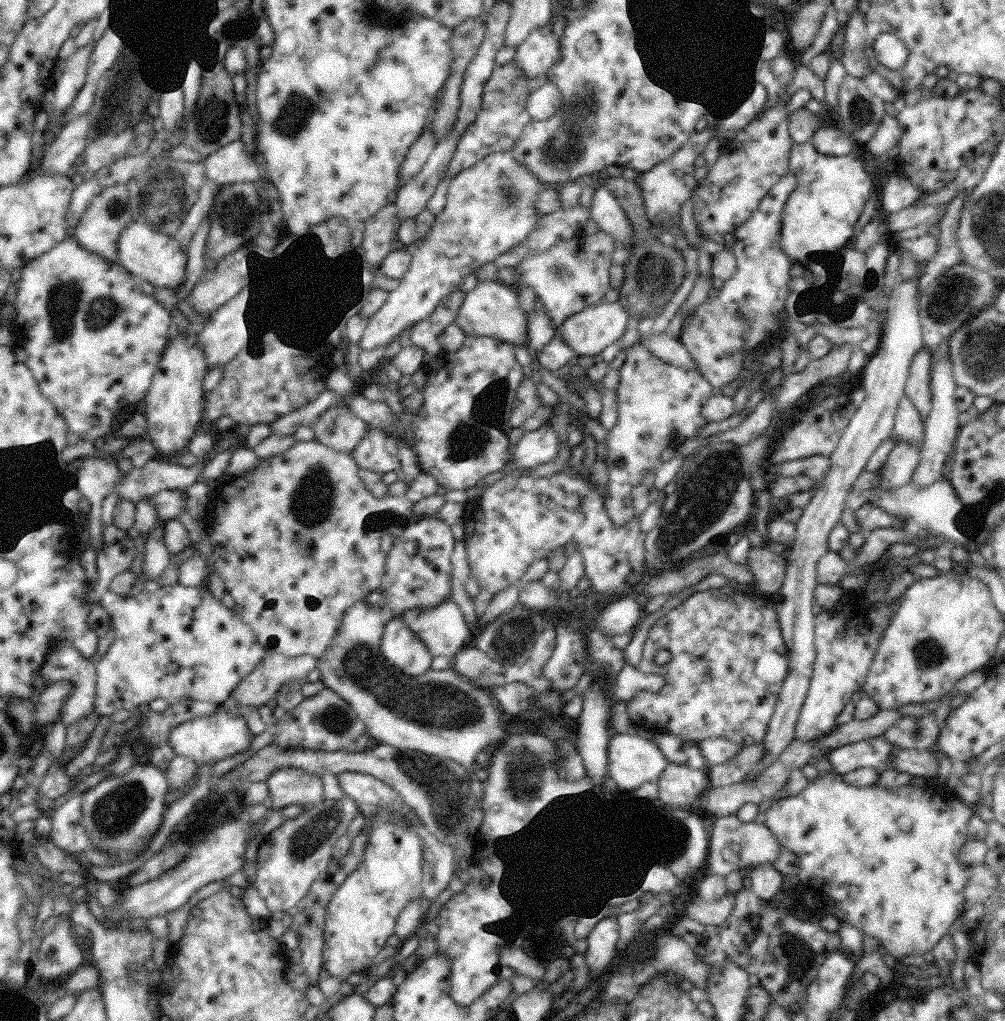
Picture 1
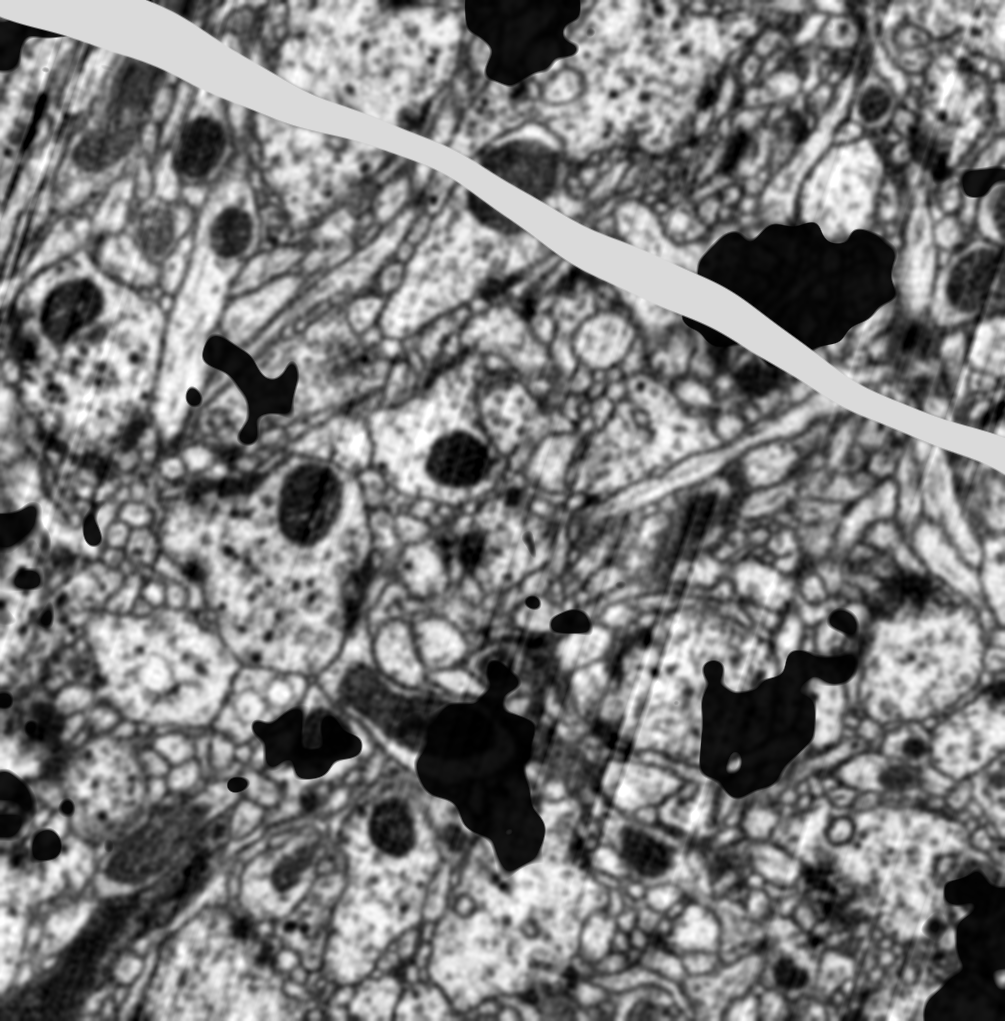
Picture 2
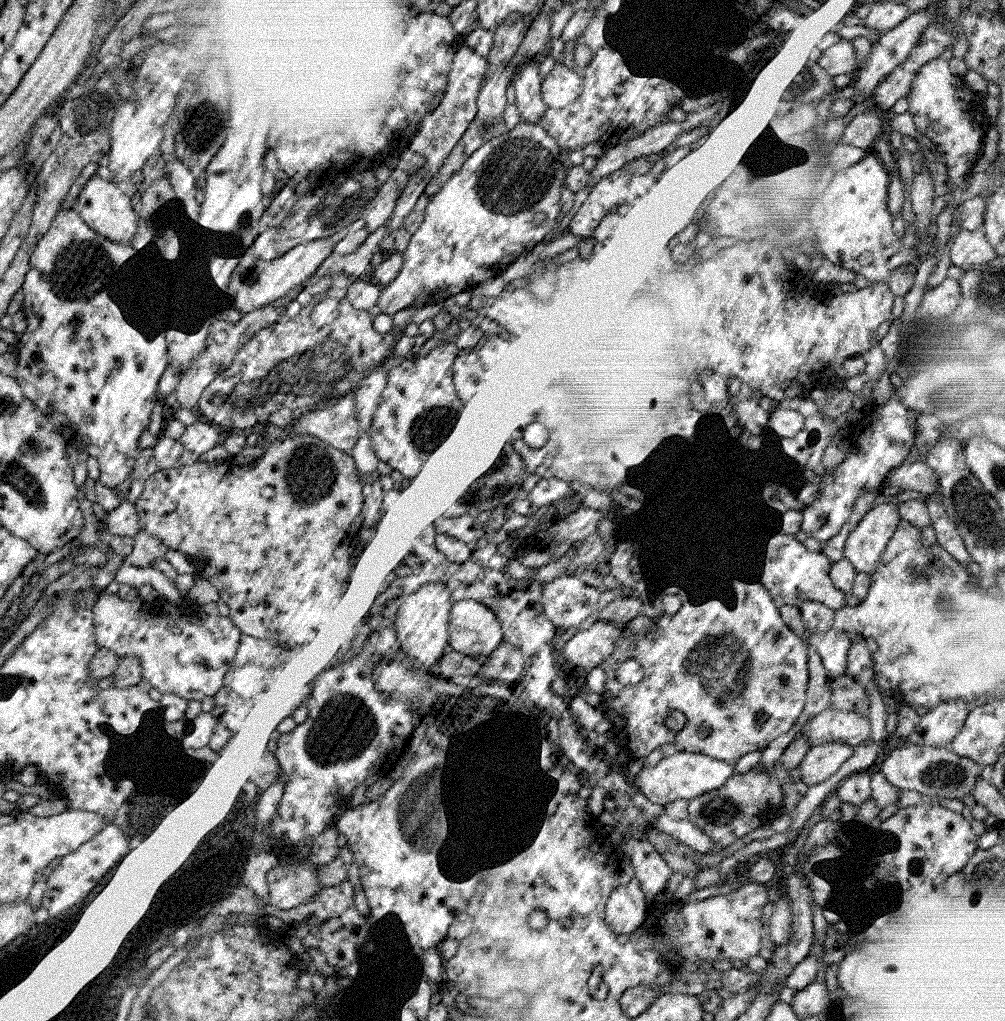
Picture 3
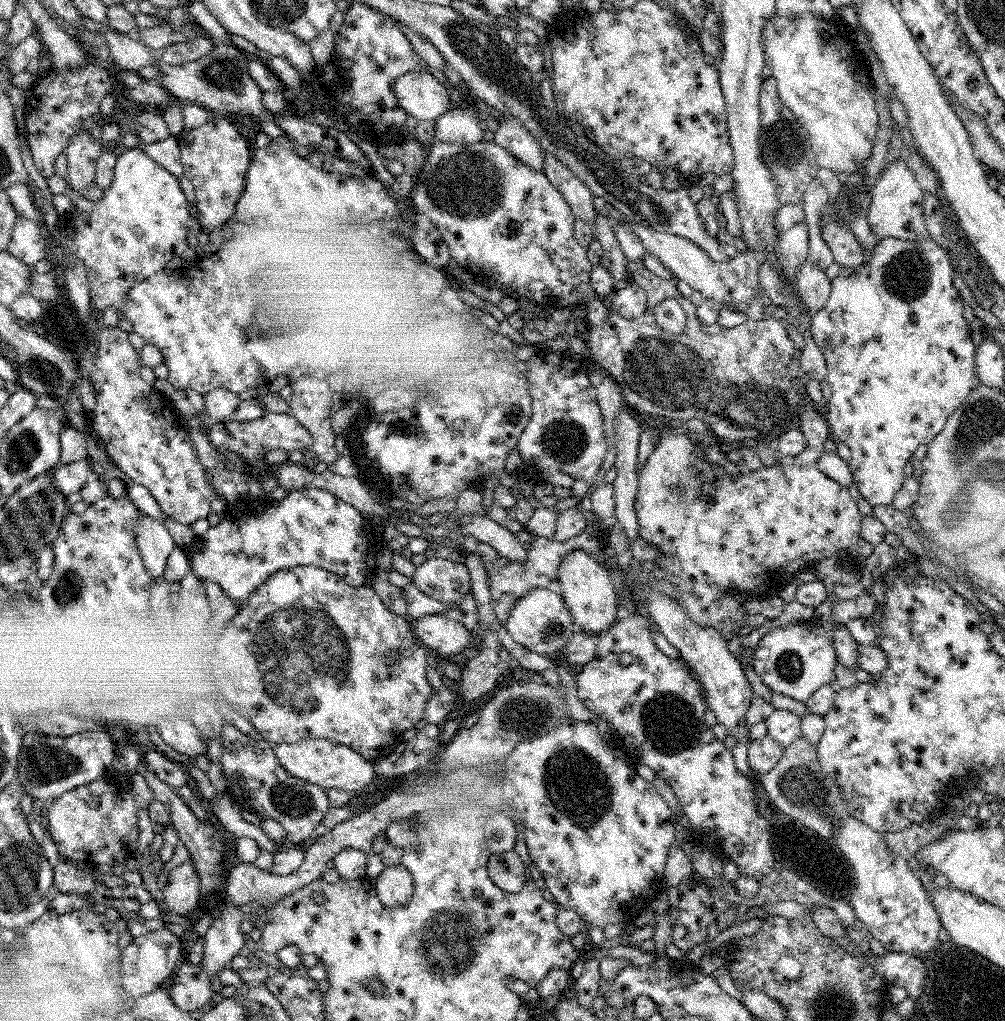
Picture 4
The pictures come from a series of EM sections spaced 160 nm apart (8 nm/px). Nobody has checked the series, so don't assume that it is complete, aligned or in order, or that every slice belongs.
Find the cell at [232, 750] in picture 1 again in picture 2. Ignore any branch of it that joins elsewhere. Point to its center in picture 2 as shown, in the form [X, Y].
[176, 749]

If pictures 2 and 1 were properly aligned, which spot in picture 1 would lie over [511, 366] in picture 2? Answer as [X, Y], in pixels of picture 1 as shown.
[519, 350]

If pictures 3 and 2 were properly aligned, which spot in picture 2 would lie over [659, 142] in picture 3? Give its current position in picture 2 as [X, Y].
[681, 139]

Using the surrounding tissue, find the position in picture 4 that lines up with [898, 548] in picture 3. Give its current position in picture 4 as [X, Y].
[121, 536]

